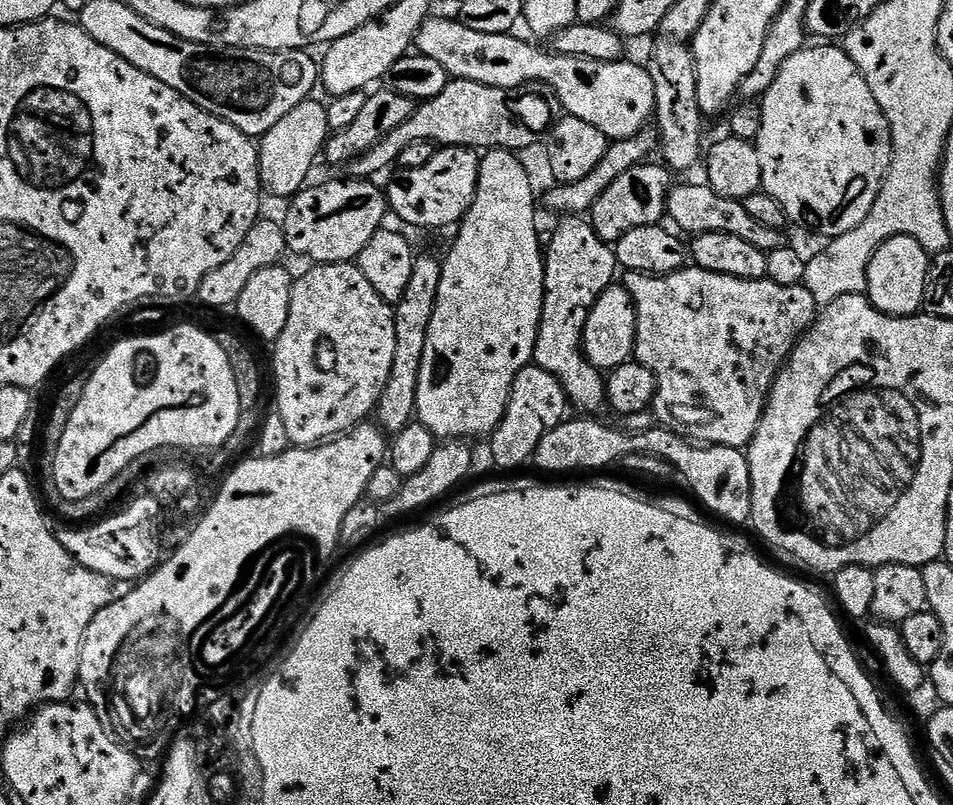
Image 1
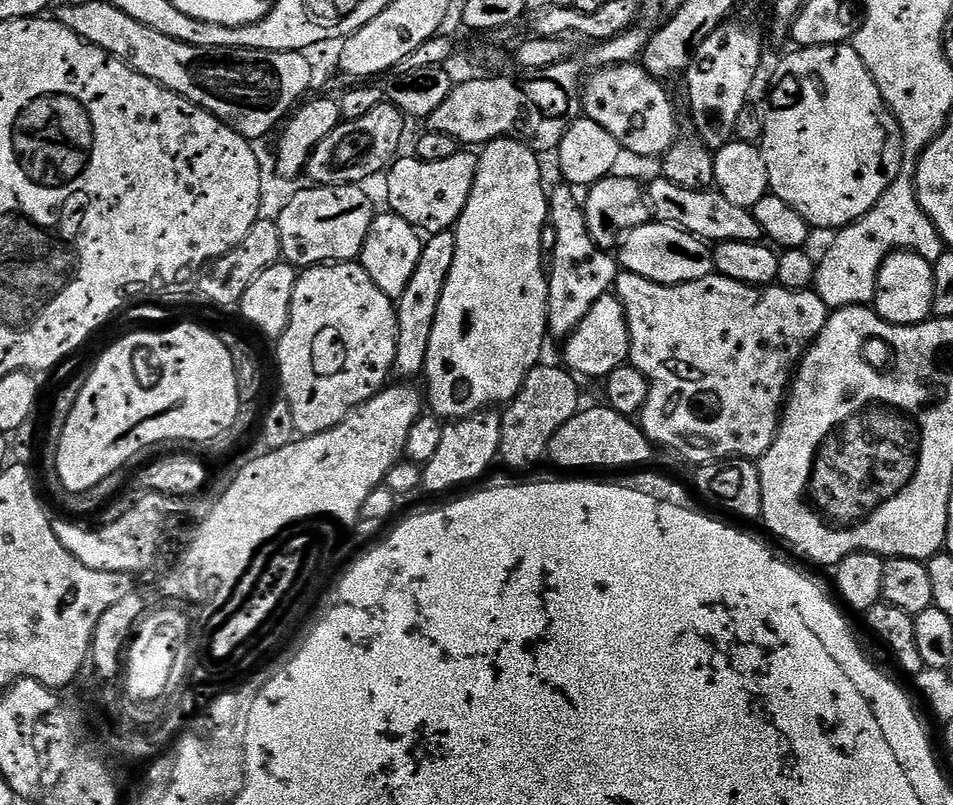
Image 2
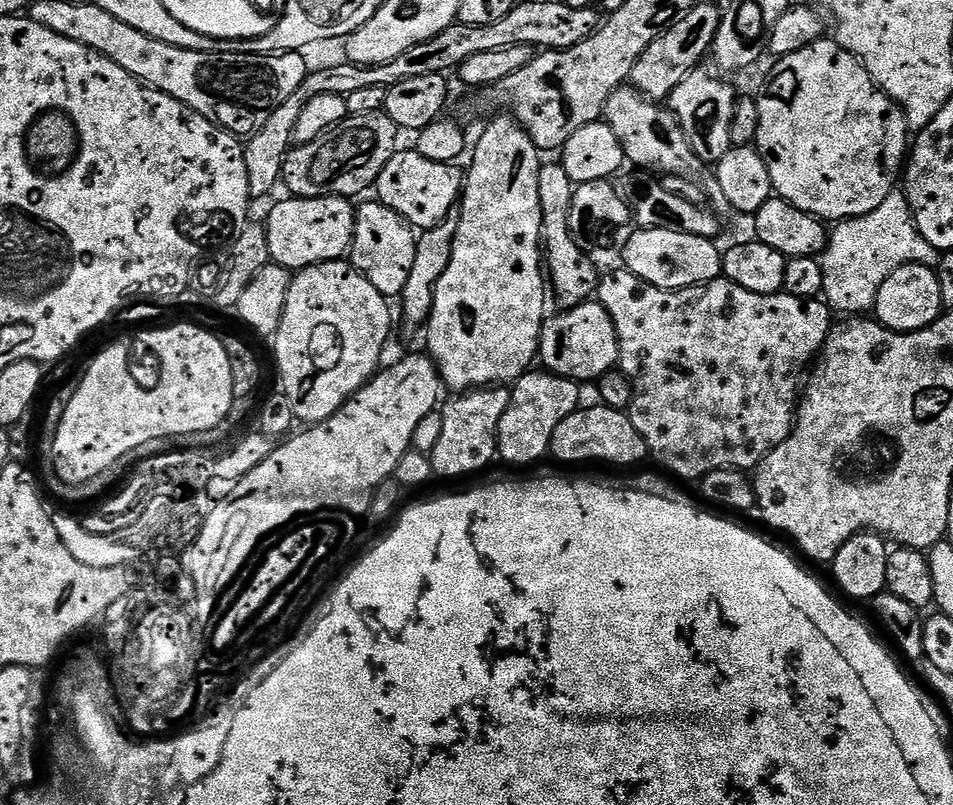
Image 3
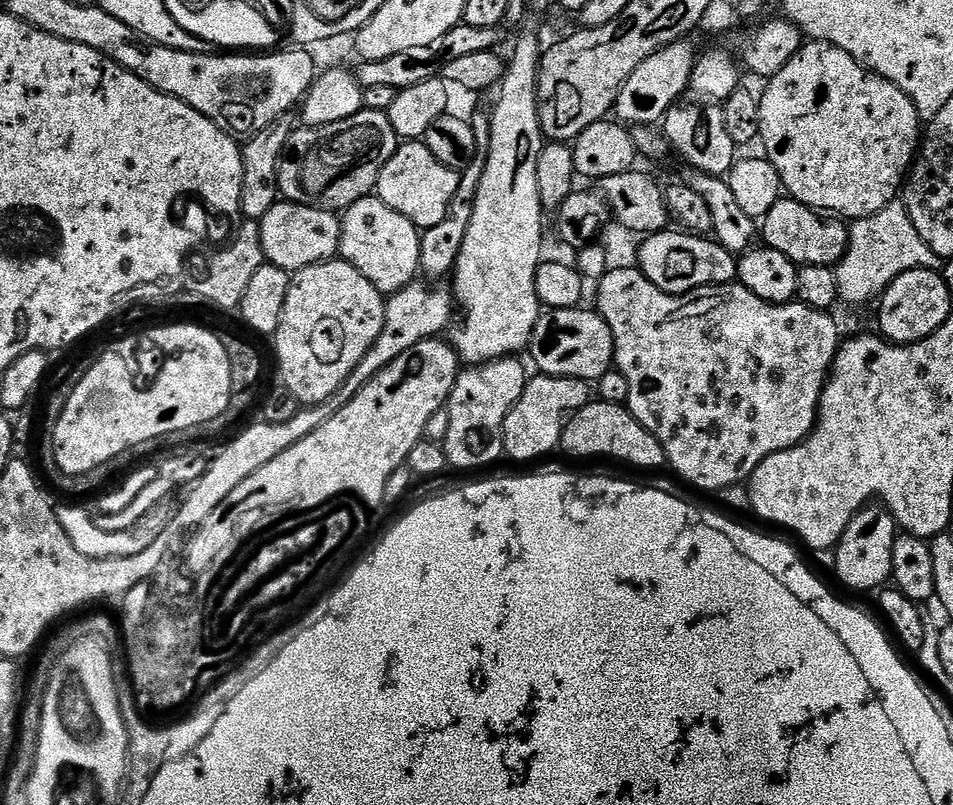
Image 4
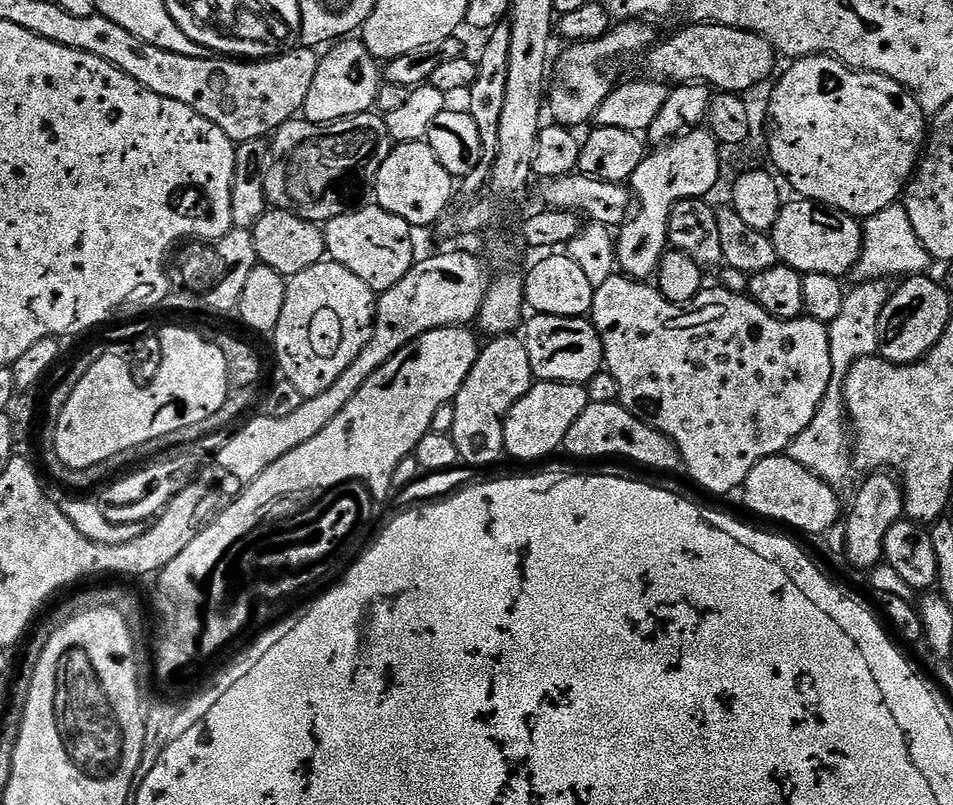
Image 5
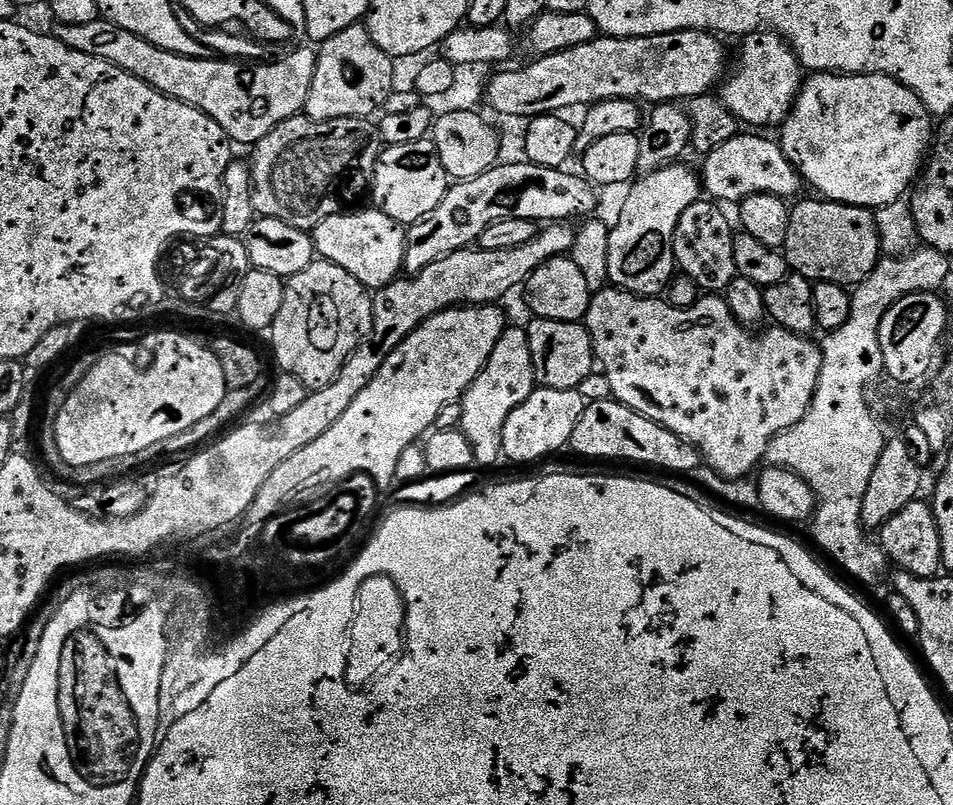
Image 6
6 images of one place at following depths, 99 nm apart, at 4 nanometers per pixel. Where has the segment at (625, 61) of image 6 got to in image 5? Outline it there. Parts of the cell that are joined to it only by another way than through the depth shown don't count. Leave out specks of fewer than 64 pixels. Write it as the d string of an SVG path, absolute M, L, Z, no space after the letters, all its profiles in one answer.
M692 22L687 26L689 28L674 33L669 40L661 39L648 49L646 59L652 71L649 73L655 79L672 86L699 82L713 90L737 94L748 94L751 88L758 87L763 80L773 79L772 71L776 68L778 53L766 38L721 24Z

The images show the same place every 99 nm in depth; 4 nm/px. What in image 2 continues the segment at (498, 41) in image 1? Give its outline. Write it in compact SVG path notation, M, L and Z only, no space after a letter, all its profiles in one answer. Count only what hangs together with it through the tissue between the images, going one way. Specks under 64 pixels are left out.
M639 63L618 64L615 68L597 68L593 76L582 84L582 112L587 119L598 122L606 134L616 139L625 153L633 152L636 156L663 157L678 139L676 133L676 114L672 110L672 102L661 81L651 76Z

